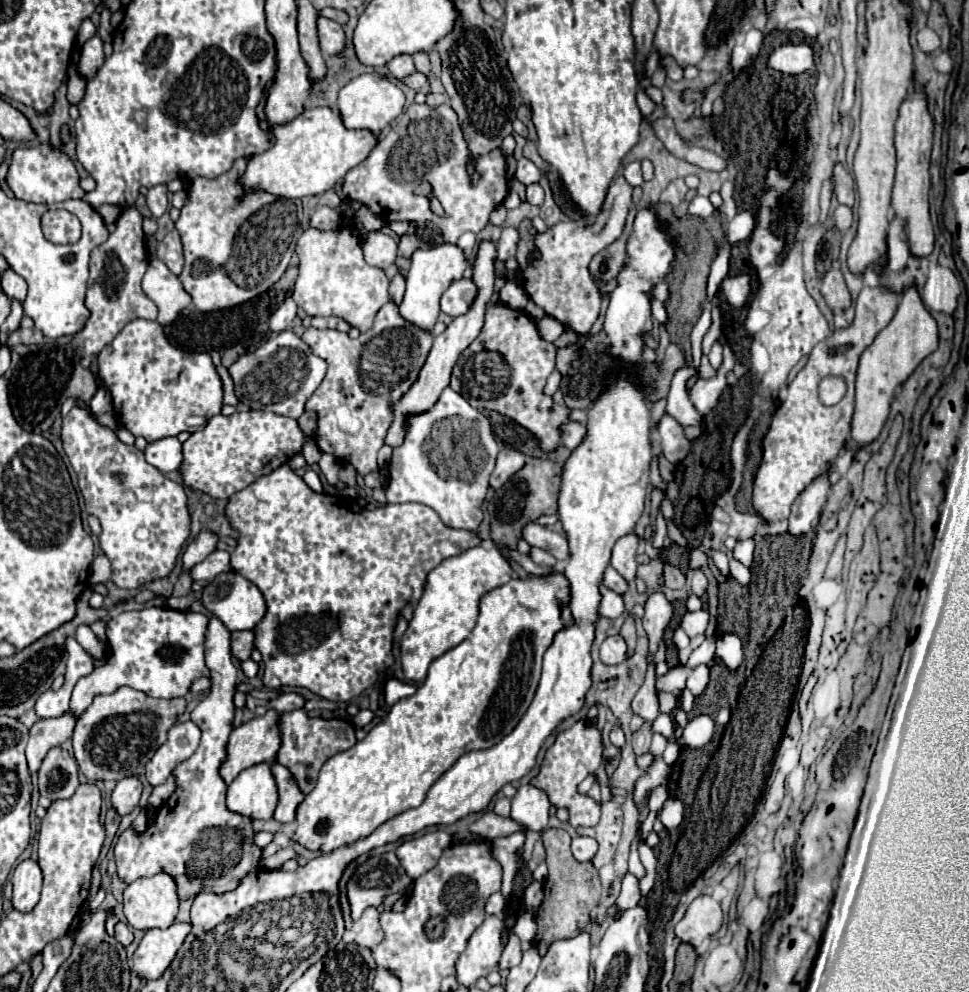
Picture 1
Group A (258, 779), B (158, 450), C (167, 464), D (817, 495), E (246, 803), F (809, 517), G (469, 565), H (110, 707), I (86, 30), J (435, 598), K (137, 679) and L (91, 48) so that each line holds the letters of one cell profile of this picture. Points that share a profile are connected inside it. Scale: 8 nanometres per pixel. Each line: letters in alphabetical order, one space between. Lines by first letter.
A E
B C
D F
G J
H
I
K
L

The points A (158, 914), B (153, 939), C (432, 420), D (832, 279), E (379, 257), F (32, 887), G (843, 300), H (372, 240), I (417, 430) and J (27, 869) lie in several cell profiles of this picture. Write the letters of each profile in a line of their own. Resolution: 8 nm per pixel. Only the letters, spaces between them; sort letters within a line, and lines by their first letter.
A
B
C I
D G
E H
F J

